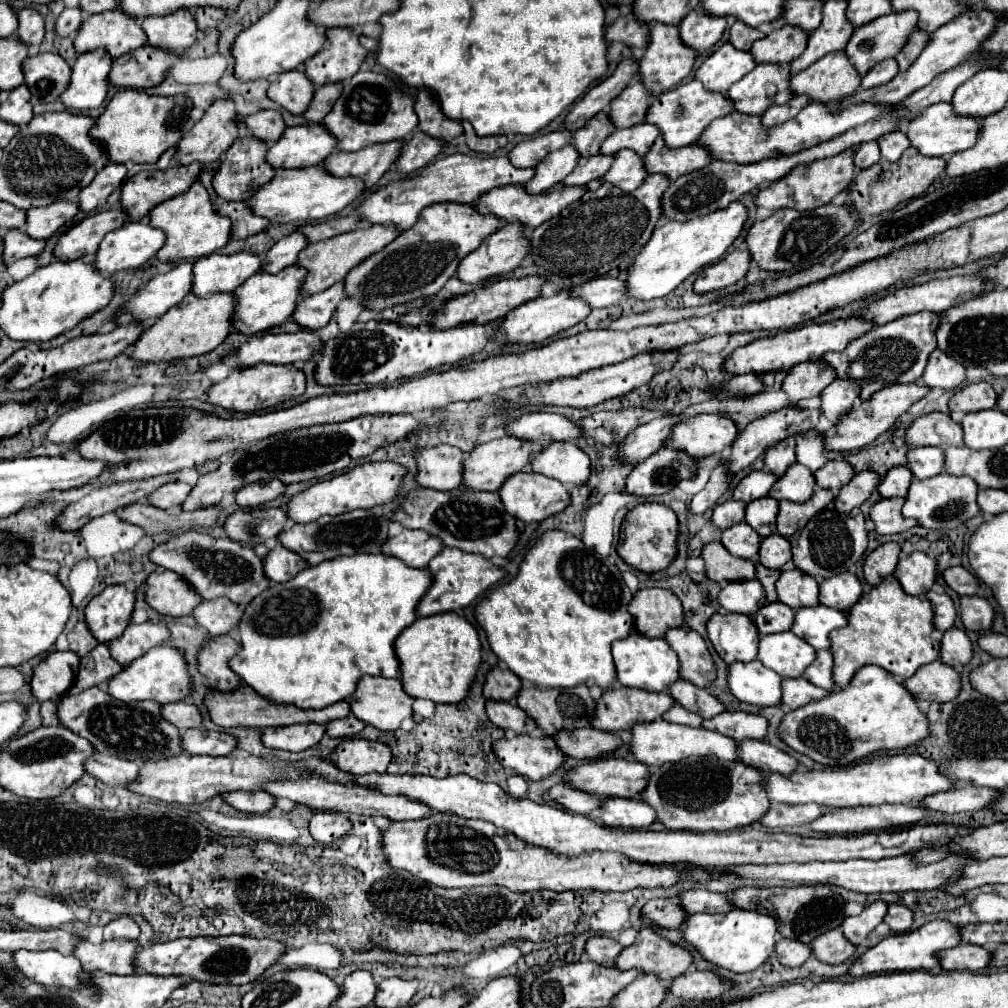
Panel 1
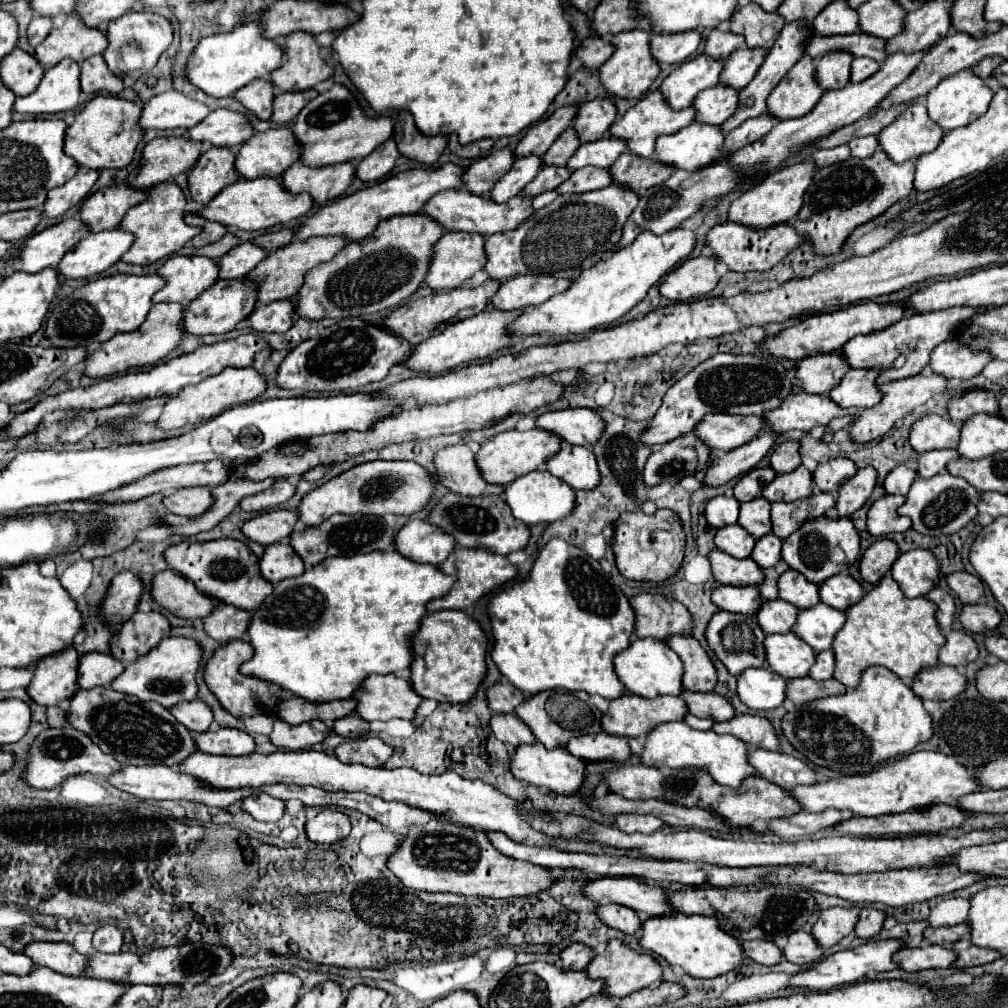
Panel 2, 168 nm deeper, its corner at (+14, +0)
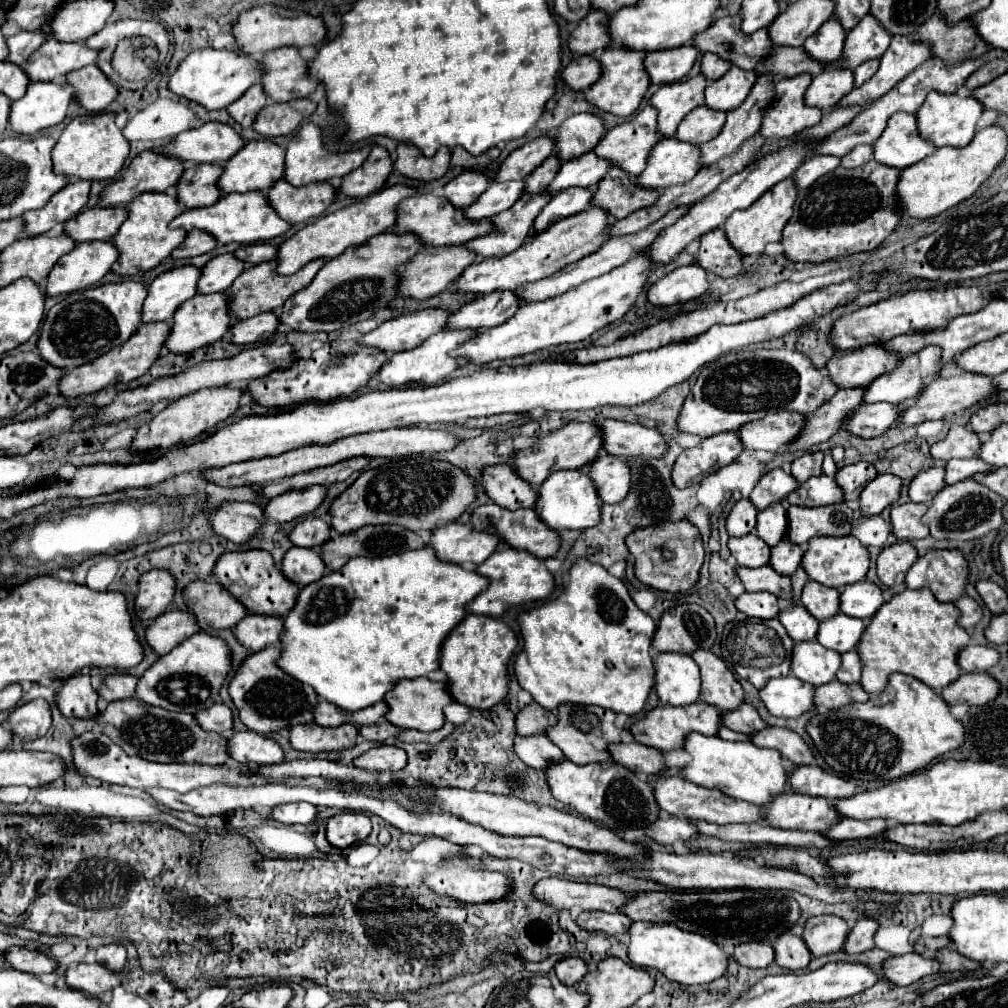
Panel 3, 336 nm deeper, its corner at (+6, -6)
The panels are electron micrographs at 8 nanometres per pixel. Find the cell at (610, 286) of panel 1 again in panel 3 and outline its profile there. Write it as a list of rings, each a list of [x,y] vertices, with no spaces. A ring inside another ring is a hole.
[[[490,292],[478,296],[472,304],[466,304],[450,316],[448,330],[482,330],[504,324],[522,306],[522,298],[516,292]]]

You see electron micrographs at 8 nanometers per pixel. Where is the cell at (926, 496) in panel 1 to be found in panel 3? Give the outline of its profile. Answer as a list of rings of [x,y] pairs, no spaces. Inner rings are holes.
[[[972,478],[944,486],[938,496],[930,502],[928,512],[922,516],[922,522],[930,528],[930,536],[936,540],[976,540],[992,530],[998,530],[1002,520],[1002,504],[1004,498],[1000,498],[996,492],[990,492],[986,486],[974,482]]]

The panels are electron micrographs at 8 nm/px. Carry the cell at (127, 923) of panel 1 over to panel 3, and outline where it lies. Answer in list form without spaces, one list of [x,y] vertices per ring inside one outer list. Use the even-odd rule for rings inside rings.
[[[122,942],[104,944],[96,950],[96,960],[110,968],[124,968],[126,964],[126,948]]]

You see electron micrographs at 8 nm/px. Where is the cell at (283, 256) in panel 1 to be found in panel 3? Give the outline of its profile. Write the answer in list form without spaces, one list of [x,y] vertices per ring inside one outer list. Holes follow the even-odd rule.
[[[222,254],[212,258],[202,268],[202,280],[198,282],[200,294],[212,294],[212,292],[226,292],[234,278],[244,272],[246,264],[238,260],[234,254]]]

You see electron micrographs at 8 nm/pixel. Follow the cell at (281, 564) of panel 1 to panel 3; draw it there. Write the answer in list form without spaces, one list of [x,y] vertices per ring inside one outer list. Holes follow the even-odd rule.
[[[292,546],[282,560],[282,574],[300,586],[306,586],[310,582],[316,582],[324,576],[326,566],[322,566],[322,560],[316,550],[310,548],[296,548]]]

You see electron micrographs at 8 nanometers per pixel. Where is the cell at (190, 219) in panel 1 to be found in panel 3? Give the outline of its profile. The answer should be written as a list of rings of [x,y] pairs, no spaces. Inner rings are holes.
[[[144,192],[136,196],[126,208],[128,218],[114,238],[114,244],[118,244],[118,252],[122,252],[122,256],[118,258],[118,264],[114,264],[112,272],[130,276],[144,270],[152,270],[158,264],[162,264],[162,260],[184,242],[188,232],[184,228],[170,228],[170,222],[182,212],[182,206],[176,200],[176,196],[162,192]]]

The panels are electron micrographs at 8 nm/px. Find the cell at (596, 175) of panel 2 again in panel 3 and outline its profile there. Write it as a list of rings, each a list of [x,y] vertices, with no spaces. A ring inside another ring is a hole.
[[[566,188],[558,192],[554,200],[550,200],[550,204],[546,204],[546,208],[542,208],[542,212],[536,216],[534,220],[536,232],[546,230],[552,222],[560,220],[562,216],[570,216],[584,210],[586,206],[590,206],[592,198],[594,188]]]

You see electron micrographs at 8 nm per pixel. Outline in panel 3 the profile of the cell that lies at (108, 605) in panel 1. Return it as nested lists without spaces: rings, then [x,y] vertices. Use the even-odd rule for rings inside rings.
[[[150,570],[140,576],[138,580],[138,594],[136,594],[136,612],[144,612],[148,620],[166,612],[166,606],[172,602],[174,596],[174,578],[162,570]]]

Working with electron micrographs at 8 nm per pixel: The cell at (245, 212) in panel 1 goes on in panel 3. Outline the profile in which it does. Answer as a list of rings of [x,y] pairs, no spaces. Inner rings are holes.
[[[192,228],[188,232],[186,240],[172,252],[172,256],[174,258],[192,258],[192,256],[206,254],[206,252],[214,250],[216,246],[218,246],[218,242],[214,240],[214,236],[208,236],[200,228]]]

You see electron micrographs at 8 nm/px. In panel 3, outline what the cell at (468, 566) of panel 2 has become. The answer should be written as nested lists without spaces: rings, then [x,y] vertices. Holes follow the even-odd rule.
[[[512,548],[496,550],[480,566],[476,566],[476,572],[480,576],[486,576],[490,580],[490,584],[482,594],[478,594],[472,602],[466,604],[464,610],[468,614],[484,614],[484,616],[500,618],[510,606],[544,600],[554,588],[554,578],[546,570],[542,560],[534,560],[534,556],[526,556],[526,552],[514,552]]]

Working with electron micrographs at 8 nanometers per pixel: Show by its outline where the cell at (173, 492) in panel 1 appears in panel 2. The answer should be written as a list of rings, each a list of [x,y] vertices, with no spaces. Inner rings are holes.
[[[180,488],[164,498],[166,508],[172,514],[186,516],[186,518],[198,518],[198,514],[204,514],[214,504],[214,498],[208,488]]]

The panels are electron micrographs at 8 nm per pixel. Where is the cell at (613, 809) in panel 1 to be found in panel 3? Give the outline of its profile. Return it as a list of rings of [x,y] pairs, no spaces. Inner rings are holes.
[[[664,816],[654,824],[648,824],[644,828],[644,834],[662,846],[670,846],[676,840],[690,840],[690,836],[696,834],[696,828],[686,818]]]

